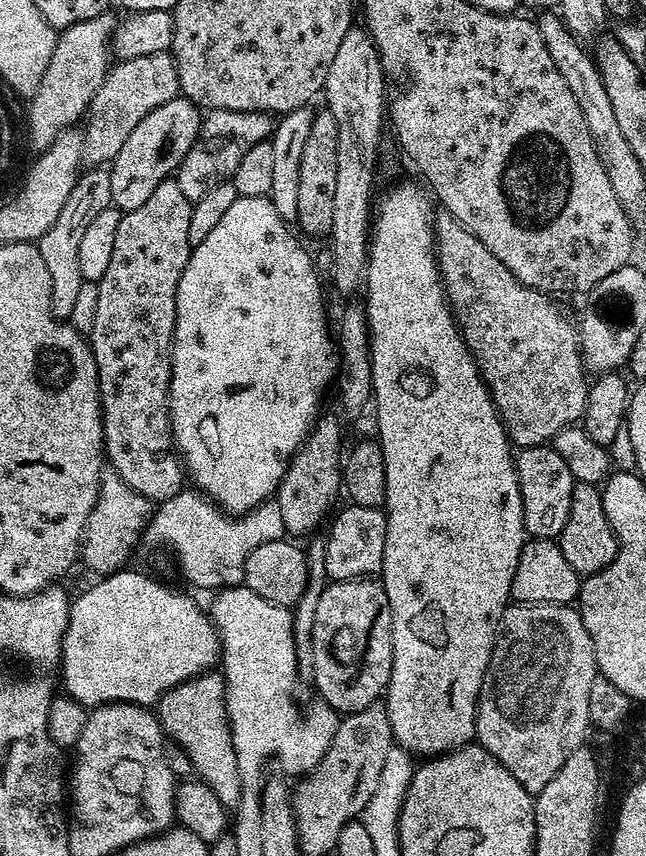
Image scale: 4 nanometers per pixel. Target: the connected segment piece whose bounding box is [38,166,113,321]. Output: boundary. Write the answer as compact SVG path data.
M94 166L88 171L81 175L66 206L62 206L62 214L58 216L58 222L54 222L54 226L50 226L50 230L46 230L46 234L38 241L42 260L46 262L46 268L50 270L52 309L54 314L63 321L71 317L78 294L86 282L82 274L82 266L78 264L78 246L82 243L82 236L86 234L86 228L90 226L90 222L94 222L94 218L102 214L102 210L113 207L110 192L111 171L104 166Z

